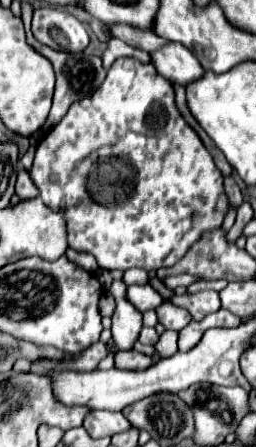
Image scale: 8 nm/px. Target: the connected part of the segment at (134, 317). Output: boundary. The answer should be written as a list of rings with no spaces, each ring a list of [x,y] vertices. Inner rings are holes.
[[[113,281],[109,287],[109,293],[117,301],[117,309],[113,313],[113,327],[111,327],[111,339],[115,345],[111,345],[109,355],[99,363],[99,369],[111,369],[115,367],[115,353],[117,351],[129,351],[133,349],[139,331],[141,331],[141,313],[125,299],[125,283],[123,281]]]

